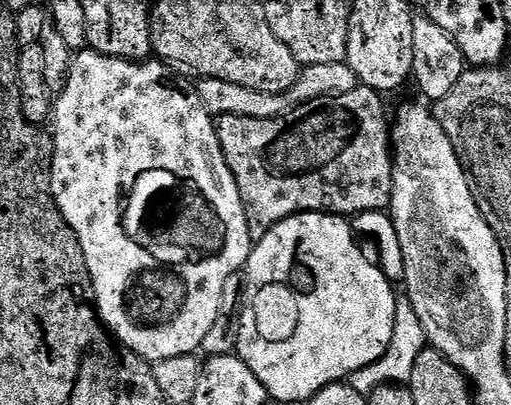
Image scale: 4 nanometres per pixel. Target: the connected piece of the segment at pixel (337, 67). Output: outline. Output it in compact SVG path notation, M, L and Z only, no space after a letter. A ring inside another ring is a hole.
M347 62L323 63L322 65L307 65L301 70L300 76L286 89L277 95L251 91L242 85L234 85L217 79L199 80L198 98L200 106L215 117L217 115L237 115L238 117L254 117L255 119L273 119L293 111L298 105L309 103L315 99L326 97L342 97L342 93L350 93L358 85L356 74L349 69Z

